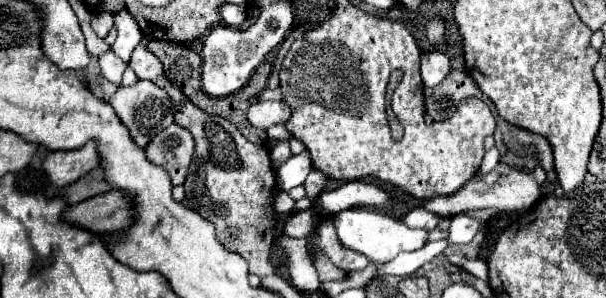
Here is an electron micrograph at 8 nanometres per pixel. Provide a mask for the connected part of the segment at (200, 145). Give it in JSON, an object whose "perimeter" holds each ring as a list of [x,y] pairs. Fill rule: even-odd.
{"perimeter":[[[143,37],[143,41],[133,51],[129,65],[139,79],[153,81],[155,85],[159,85],[161,89],[167,91],[167,95],[171,97],[175,123],[185,127],[195,139],[195,155],[191,159],[191,169],[187,173],[187,181],[185,181],[185,203],[191,209],[195,209],[197,213],[203,213],[203,217],[215,225],[217,237],[227,249],[231,249],[231,251],[239,253],[243,259],[247,259],[249,273],[255,273],[261,279],[267,275],[273,275],[275,265],[271,263],[271,247],[275,241],[277,221],[273,217],[269,217],[265,207],[273,207],[273,195],[275,195],[277,181],[275,181],[275,171],[271,167],[269,151],[263,145],[249,143],[231,121],[227,121],[219,115],[211,117],[209,113],[195,107],[165,77],[163,65],[145,47],[147,43],[149,43],[149,39]],[[237,225],[243,225],[241,239],[231,241],[229,231],[233,231],[233,227],[237,227]]]}

